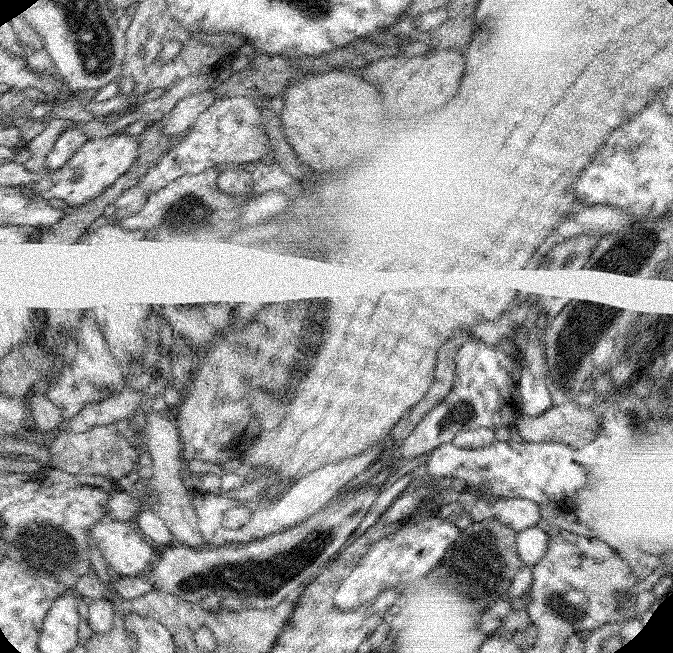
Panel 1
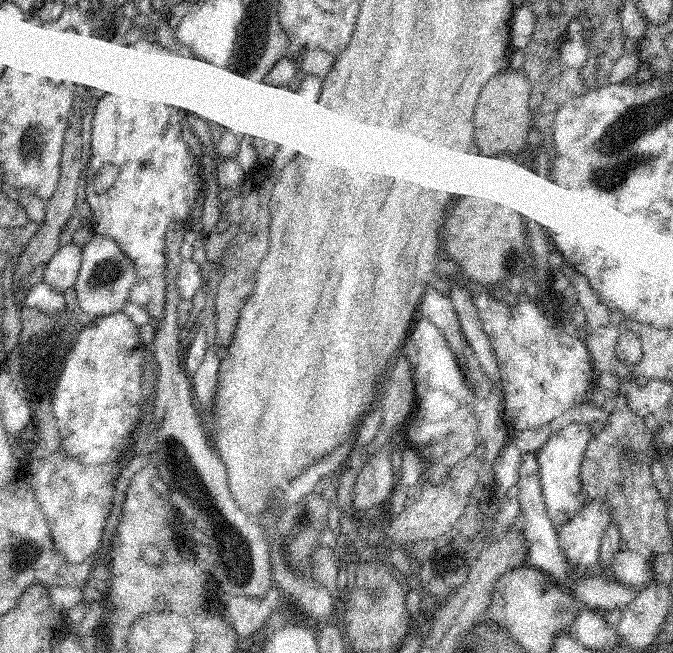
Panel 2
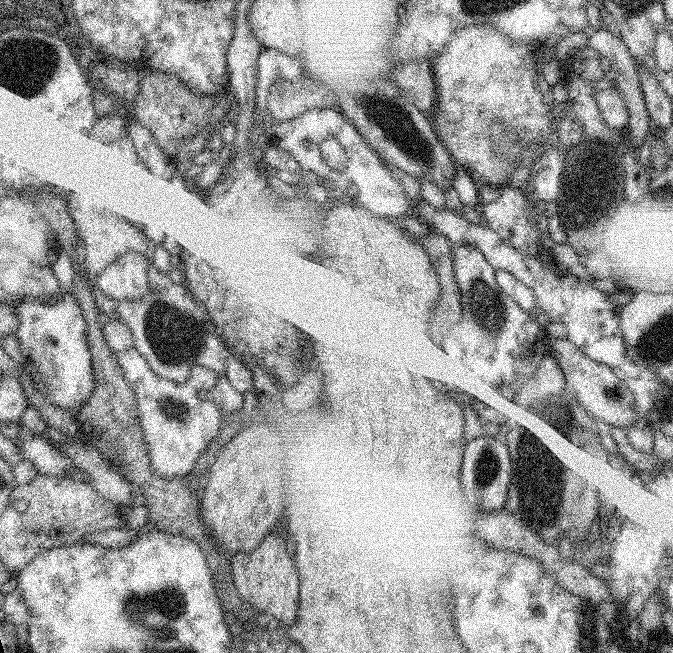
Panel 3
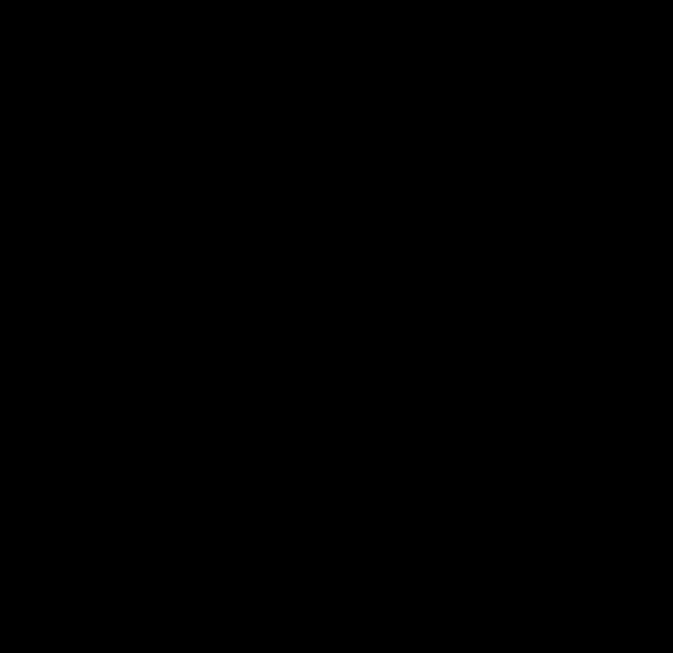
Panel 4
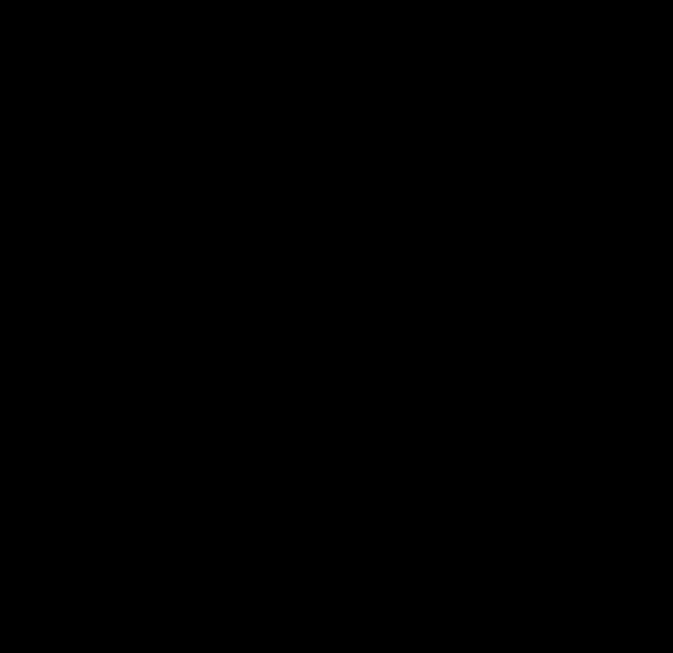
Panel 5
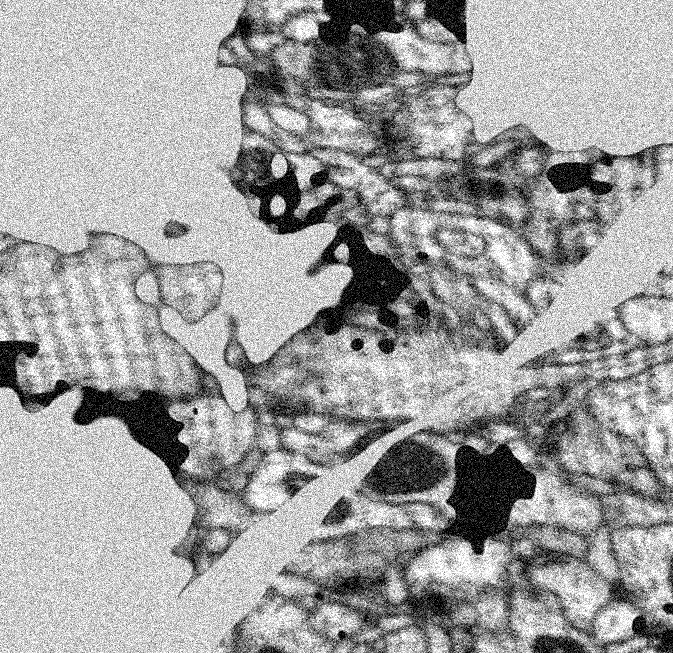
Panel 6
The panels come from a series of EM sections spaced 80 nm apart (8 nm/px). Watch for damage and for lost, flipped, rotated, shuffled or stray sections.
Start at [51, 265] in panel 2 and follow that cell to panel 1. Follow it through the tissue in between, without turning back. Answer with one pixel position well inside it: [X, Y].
[531, 542]

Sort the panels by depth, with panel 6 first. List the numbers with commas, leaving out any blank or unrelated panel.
6, 3, 1, 2

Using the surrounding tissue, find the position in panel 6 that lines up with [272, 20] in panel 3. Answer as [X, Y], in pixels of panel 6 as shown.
[658, 331]

